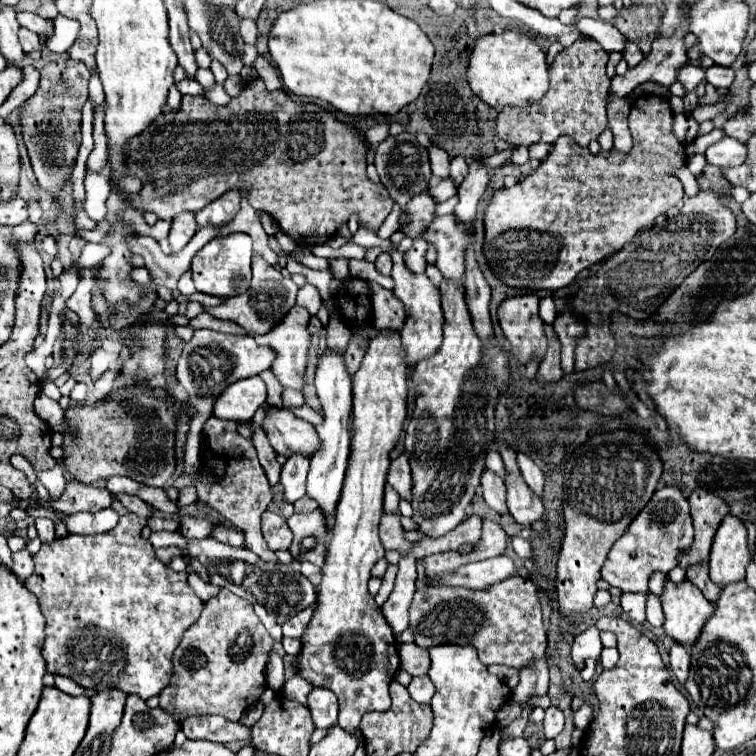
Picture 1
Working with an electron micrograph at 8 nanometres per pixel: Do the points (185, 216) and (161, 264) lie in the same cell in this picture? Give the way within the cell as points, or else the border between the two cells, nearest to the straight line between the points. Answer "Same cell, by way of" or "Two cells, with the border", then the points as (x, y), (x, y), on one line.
Two cells, with the border (173, 253), (181, 251), (192, 240), (192, 237), (194, 237), (194, 235), (198, 232), (199, 228)

